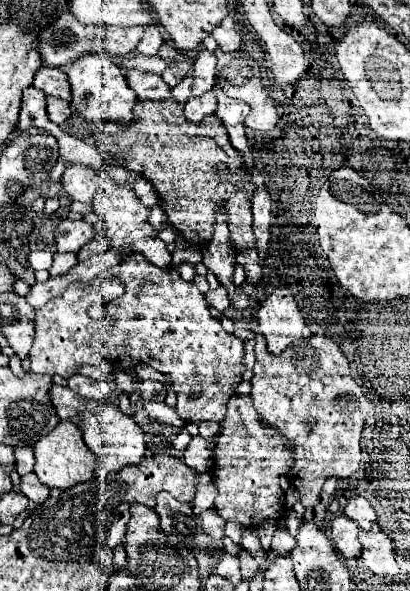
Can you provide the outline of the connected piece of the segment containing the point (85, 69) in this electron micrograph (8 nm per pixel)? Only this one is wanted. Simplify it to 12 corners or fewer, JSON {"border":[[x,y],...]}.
{"border":[[105,52],[67,68],[81,120],[133,122],[135,92]]}

